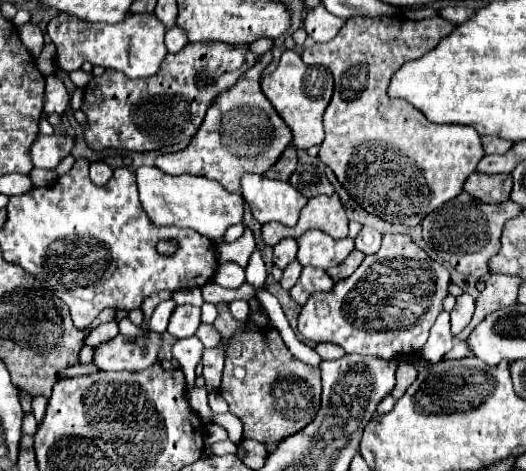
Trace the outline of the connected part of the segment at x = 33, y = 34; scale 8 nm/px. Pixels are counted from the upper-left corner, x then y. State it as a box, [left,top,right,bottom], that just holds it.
[19,23,43,57]

